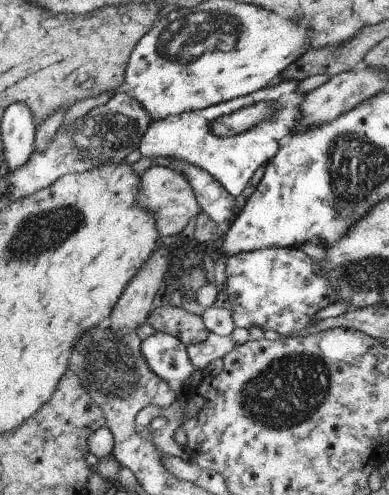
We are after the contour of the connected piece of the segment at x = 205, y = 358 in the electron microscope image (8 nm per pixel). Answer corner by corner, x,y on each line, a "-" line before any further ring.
209,332
201,343
186,346
186,353
192,367
204,371
211,361
215,361
217,357
222,358
235,347
231,336
219,336

